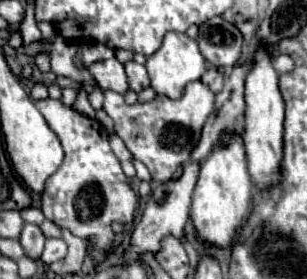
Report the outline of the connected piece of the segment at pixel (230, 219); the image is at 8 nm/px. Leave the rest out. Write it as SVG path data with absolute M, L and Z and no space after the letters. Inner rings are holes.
M234 140L230 148L216 146L202 164L202 172L192 196L190 218L196 228L196 238L210 246L228 248L238 234L238 226L244 224L250 212L250 196L252 184L246 170L246 154L242 140Z

